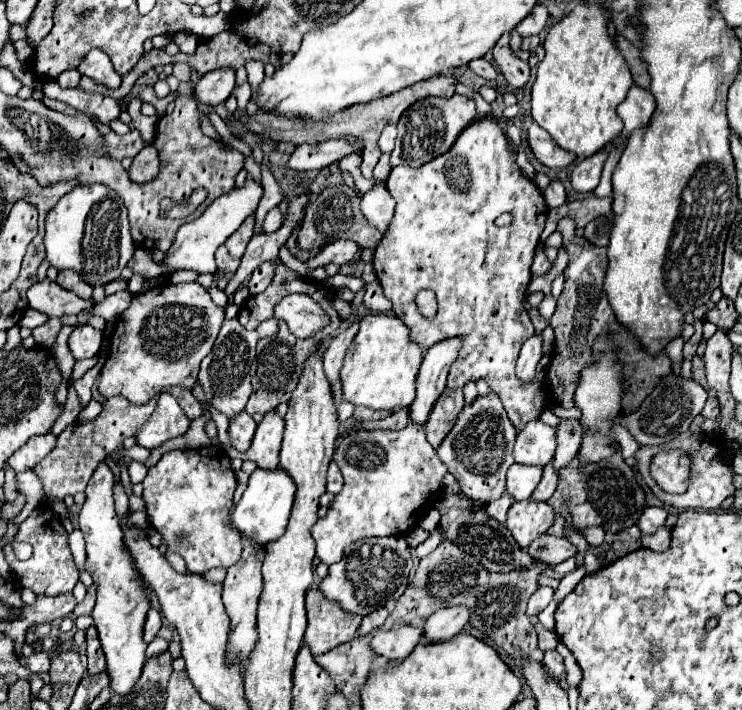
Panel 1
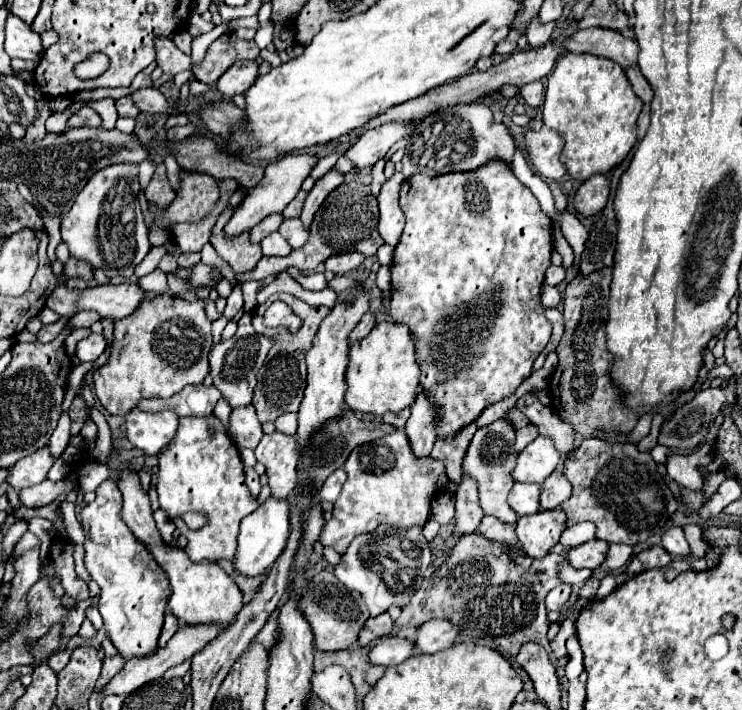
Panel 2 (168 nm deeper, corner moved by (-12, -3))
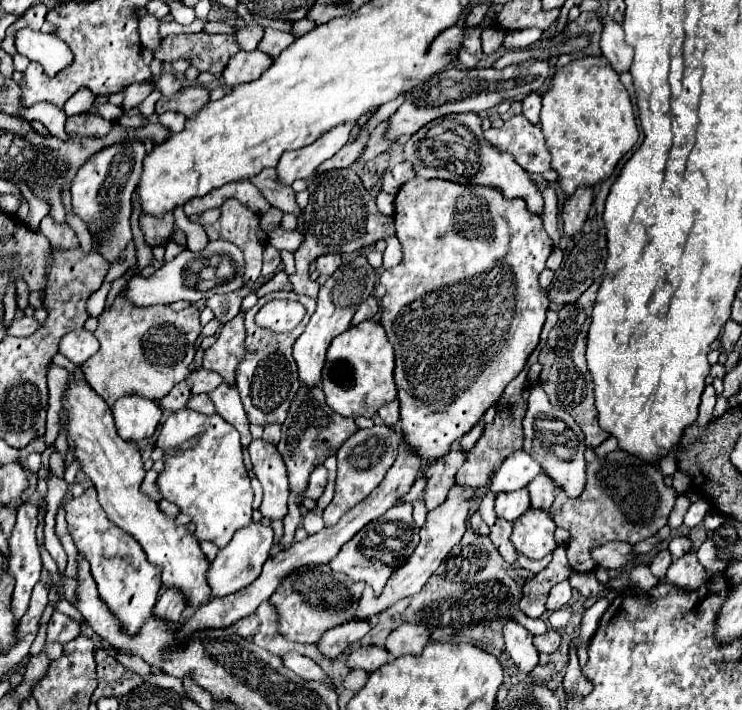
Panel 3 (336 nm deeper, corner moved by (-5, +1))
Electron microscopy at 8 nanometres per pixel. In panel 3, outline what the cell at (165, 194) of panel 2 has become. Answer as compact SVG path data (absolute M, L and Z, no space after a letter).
M167 212L167 216L151 216L151 214L141 214L139 226L145 234L147 246L159 246L165 238L171 238L173 234L173 212Z

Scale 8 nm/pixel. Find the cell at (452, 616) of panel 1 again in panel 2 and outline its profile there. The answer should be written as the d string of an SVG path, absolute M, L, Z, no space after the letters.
M428 620L416 632L416 648L422 654L436 654L454 644L458 630L444 620Z

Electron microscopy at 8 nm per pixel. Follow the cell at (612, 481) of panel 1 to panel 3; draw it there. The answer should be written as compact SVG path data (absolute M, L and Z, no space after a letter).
M593 448L585 450L587 460L587 482L577 498L569 498L565 490L559 490L549 510L553 522L571 532L567 544L567 558L575 572L591 572L595 562L589 558L589 550L603 540L621 540L627 544L641 542L655 536L673 510L677 492L665 486L663 474L655 464L649 464L625 450L597 456Z

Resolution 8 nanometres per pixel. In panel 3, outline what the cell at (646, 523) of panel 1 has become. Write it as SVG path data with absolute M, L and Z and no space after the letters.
M673 536L673 538L669 540L669 544L667 544L667 550L671 552L673 558L679 558L679 556L683 556L685 552L691 550L691 540L689 540L687 536Z

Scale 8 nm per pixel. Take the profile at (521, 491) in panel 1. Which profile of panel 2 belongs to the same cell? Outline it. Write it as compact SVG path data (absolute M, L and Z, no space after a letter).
M516 482L516 484L514 484L514 488L510 490L508 506L510 506L518 516L536 514L536 512L540 510L538 498L540 498L540 484Z

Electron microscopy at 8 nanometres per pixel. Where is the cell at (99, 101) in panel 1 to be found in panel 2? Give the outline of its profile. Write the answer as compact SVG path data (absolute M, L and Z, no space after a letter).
M124 96L124 98L116 100L116 108L118 108L118 114L120 114L120 116L136 118L136 116L140 114L140 108L132 102L132 96Z

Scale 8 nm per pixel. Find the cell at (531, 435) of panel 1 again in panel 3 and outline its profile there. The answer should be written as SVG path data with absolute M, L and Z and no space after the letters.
M515 450L509 454L509 458L505 458L499 472L495 474L491 492L499 494L525 488L537 474L541 474L541 464L535 462L527 450Z

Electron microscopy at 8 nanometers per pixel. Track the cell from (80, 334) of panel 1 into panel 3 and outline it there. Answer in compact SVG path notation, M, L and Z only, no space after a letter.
M79 328L79 330L65 334L59 344L59 352L65 354L75 364L83 364L97 350L99 350L97 338L93 336L93 332L87 332L85 328Z

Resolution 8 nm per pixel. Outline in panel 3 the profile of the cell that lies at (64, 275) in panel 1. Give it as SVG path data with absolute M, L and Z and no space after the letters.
M49 216L41 220L41 232L47 236L55 250L73 250L79 248L79 240L75 232L67 224L55 224Z

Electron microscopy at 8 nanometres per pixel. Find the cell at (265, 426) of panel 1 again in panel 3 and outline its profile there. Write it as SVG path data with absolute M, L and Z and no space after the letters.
M257 438L249 444L253 472L263 486L263 502L259 506L263 518L283 518L287 514L289 482L287 468L277 444Z

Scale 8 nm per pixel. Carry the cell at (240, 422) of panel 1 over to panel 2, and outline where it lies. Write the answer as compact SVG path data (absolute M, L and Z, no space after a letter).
M240 406L230 414L230 436L240 448L256 448L262 438L262 424L256 418L254 406Z

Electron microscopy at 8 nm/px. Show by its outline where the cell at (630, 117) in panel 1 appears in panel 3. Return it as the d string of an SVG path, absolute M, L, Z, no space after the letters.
M607 14L603 18L603 34L601 34L599 46L603 50L603 56L611 62L611 66L617 74L629 72L631 58L633 58L633 48L625 42L623 28Z

